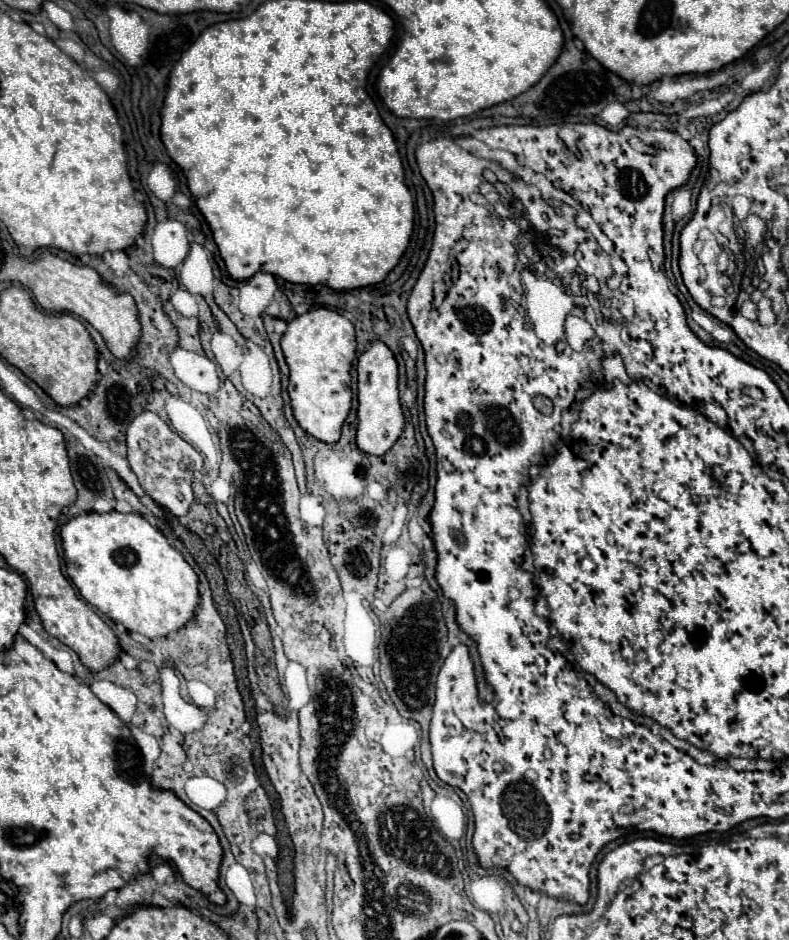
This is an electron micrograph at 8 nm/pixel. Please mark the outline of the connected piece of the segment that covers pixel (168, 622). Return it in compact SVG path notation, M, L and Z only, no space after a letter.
M116 510L108 514L80 514L60 528L60 536L70 580L82 598L110 620L122 622L126 630L144 634L148 638L162 638L172 630L180 630L188 620L192 620L200 600L198 576L184 556L168 544L166 536L140 514L120 514Z

